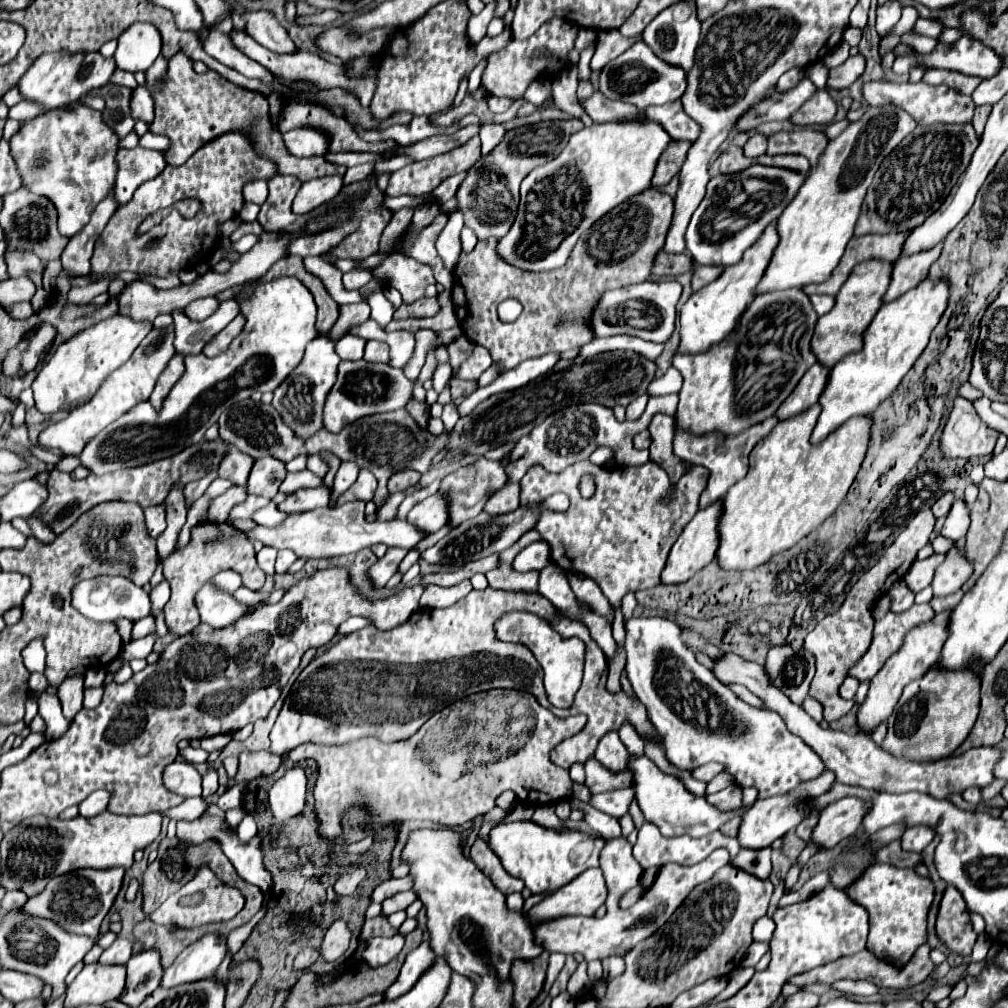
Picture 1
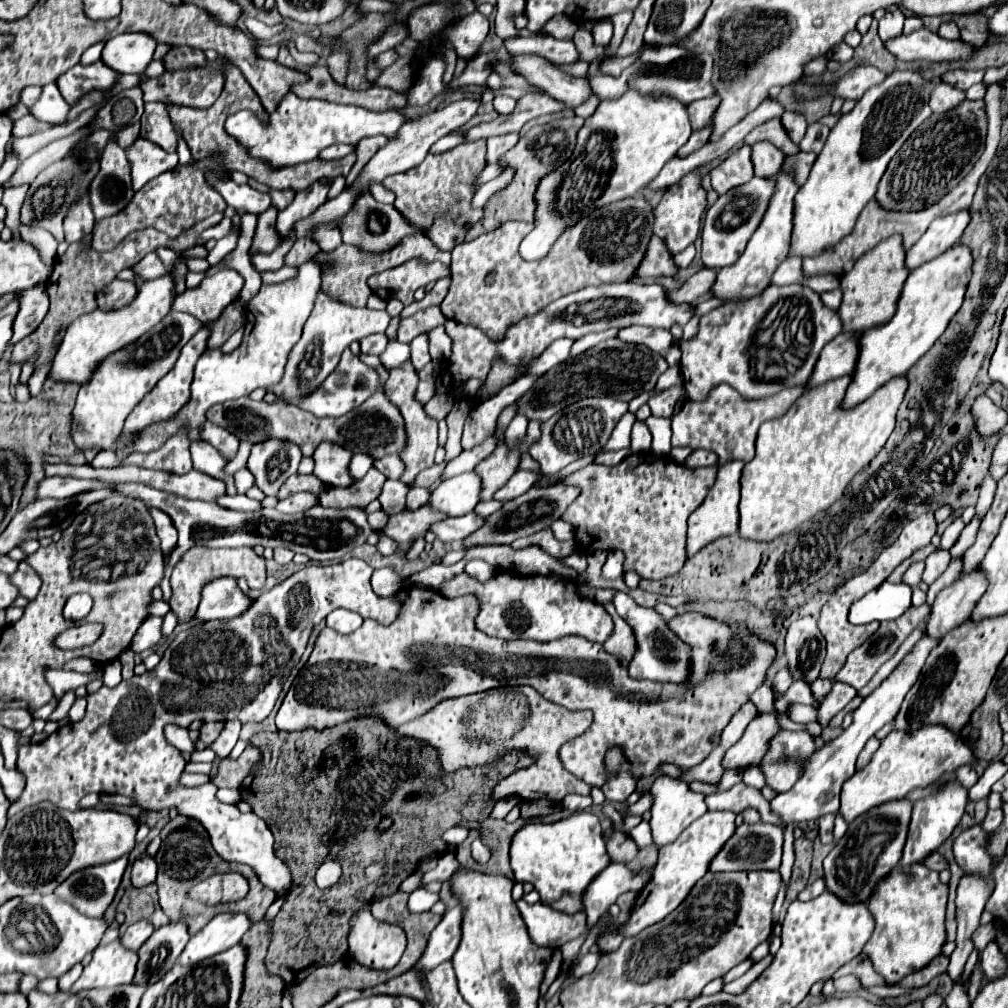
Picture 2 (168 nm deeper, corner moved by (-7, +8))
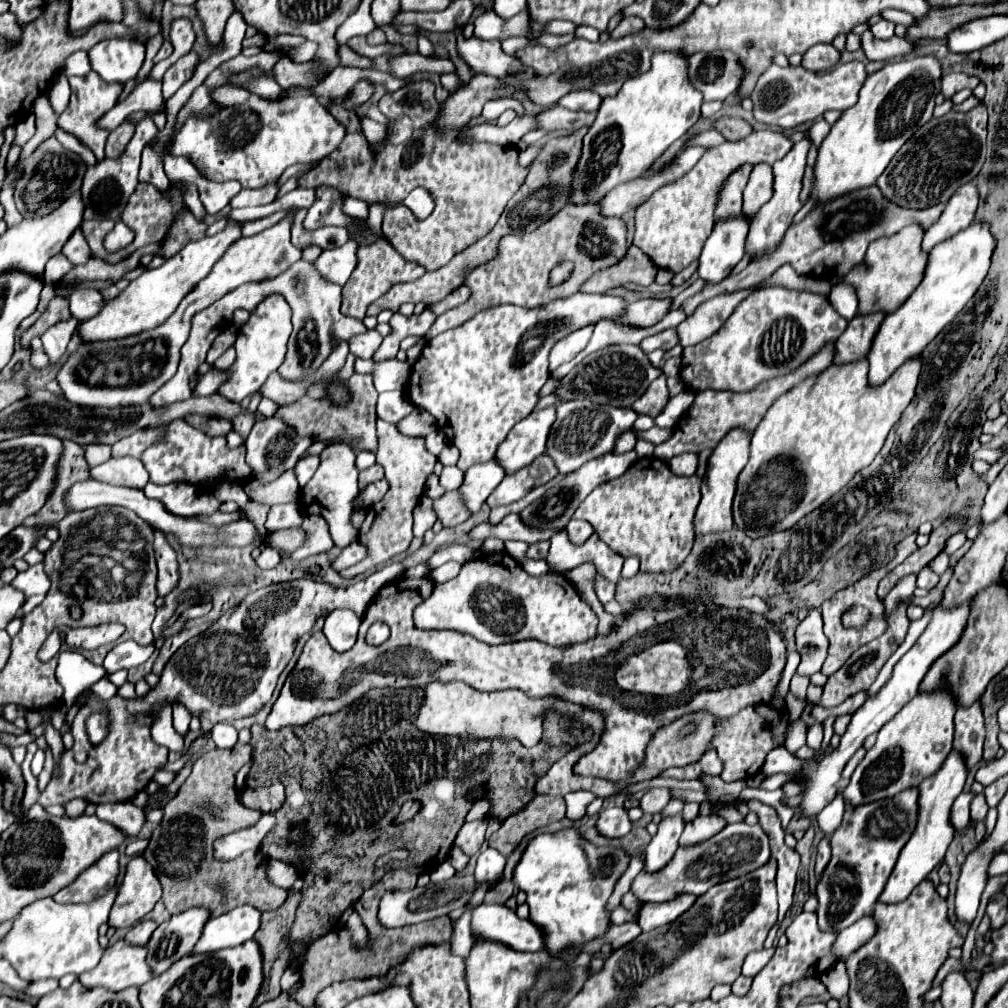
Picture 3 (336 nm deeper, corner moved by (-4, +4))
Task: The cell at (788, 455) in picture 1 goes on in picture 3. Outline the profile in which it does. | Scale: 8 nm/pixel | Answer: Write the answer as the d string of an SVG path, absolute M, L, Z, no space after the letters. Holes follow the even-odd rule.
M917 356L907 360L885 384L869 386L867 372L869 362L861 358L851 364L831 364L817 376L801 380L795 388L785 392L765 414L761 424L755 428L751 440L751 458L741 470L737 480L733 520L739 530L749 538L761 538L773 532L781 532L797 524L803 516L817 510L825 500L837 494L859 470L869 466L881 450L889 430L901 418L903 410L915 396L923 358Z

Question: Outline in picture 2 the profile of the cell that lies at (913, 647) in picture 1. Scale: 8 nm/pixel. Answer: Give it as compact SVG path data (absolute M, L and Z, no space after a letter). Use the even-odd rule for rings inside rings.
M980 570L972 574L962 574L952 586L944 588L932 604L924 636L942 640L952 628L964 624L964 620L968 620L972 608L984 594L984 588L986 584L984 576L980 576Z

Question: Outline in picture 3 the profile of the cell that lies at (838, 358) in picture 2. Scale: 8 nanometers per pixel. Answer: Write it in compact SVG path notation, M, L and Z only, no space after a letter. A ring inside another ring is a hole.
M883 312L857 314L849 322L847 330L841 334L841 340L837 340L837 344L835 344L835 348L837 348L835 362L843 364L843 362L855 362L855 360L865 358L883 318L885 318Z

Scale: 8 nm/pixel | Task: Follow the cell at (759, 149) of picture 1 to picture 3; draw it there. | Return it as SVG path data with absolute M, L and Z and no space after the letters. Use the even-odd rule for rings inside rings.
M757 164L753 166L749 184L745 188L745 200L743 200L743 214L747 220L753 220L759 212L759 208L769 202L773 196L773 172L769 164Z

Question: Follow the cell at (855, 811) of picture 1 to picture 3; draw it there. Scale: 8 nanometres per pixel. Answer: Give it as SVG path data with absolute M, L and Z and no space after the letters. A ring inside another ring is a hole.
M947 690L919 692L913 700L909 700L895 714L895 718L879 730L875 746L867 750L843 792L845 800L853 800L853 804L865 804L889 798L905 788L917 788L921 780L937 772L945 762L945 756L951 752L955 710L957 702Z

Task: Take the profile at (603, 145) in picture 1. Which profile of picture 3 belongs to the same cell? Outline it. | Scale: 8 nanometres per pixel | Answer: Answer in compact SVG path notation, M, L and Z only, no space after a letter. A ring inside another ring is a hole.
M655 52L651 58L651 68L635 78L629 78L617 96L603 98L601 108L597 110L595 122L589 126L589 132L583 140L583 154L577 164L577 172L573 178L573 200L575 204L595 204L599 202L611 188L629 182L651 168L651 164L687 130L699 120L701 92L691 84L687 74L687 56L681 52Z

